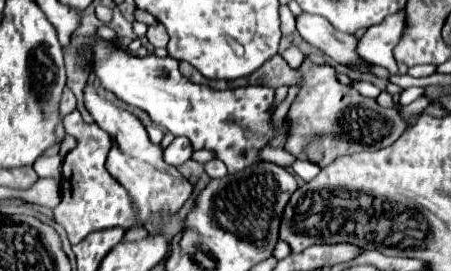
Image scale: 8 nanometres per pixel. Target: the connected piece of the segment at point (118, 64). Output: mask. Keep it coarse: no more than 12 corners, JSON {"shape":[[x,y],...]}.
{"shape":[[96,41],[94,71],[228,173],[262,161],[276,91],[214,91]]}

